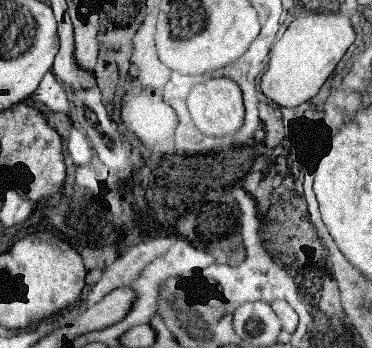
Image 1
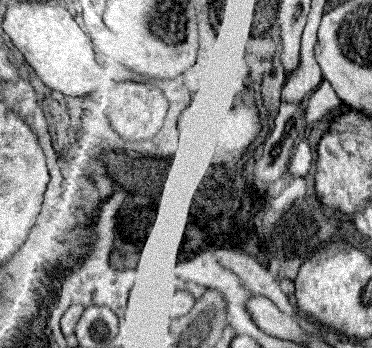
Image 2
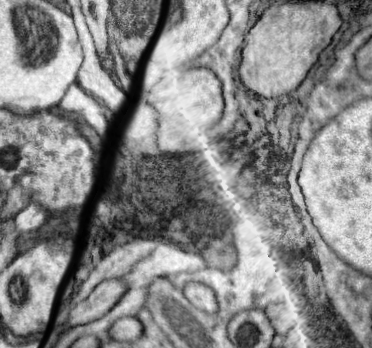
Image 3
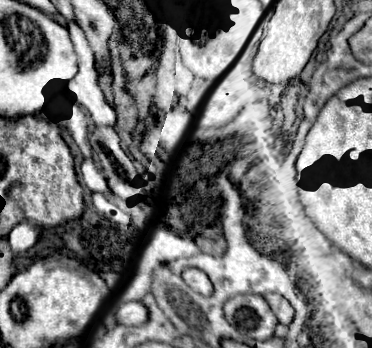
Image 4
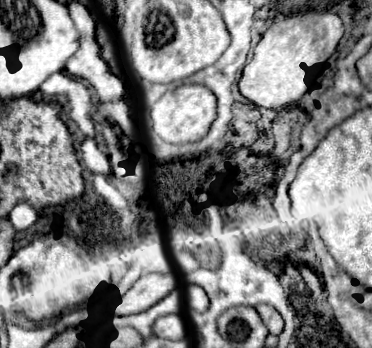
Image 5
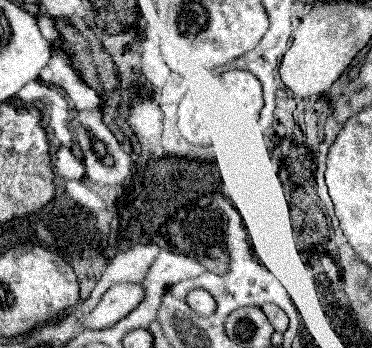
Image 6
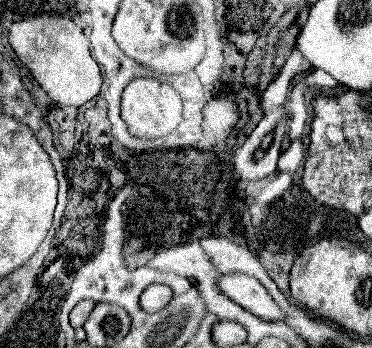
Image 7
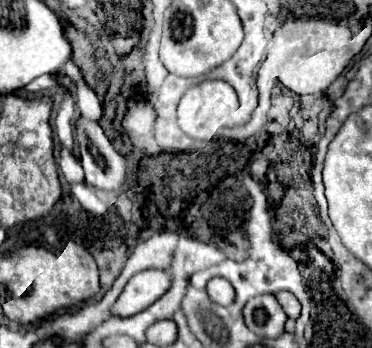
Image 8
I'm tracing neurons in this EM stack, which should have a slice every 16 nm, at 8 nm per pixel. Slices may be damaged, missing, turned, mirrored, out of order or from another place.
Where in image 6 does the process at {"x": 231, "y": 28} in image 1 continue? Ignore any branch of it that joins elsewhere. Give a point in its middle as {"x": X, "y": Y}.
{"x": 211, "y": 23}

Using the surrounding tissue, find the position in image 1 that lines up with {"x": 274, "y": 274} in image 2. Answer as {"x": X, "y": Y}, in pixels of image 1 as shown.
{"x": 108, "y": 264}

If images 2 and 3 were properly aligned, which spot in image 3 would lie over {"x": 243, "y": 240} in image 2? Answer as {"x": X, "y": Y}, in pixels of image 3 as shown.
{"x": 129, "y": 231}

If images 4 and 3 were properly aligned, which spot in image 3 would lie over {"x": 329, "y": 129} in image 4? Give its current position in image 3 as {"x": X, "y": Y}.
{"x": 326, "y": 152}

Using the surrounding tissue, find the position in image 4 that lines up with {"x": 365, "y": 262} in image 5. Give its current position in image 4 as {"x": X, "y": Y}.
{"x": 358, "y": 238}

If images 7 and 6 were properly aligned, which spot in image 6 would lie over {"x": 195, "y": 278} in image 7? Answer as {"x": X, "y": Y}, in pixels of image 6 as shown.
{"x": 166, "y": 286}

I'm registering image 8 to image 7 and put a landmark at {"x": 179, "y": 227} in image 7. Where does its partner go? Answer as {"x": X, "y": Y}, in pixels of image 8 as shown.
{"x": 194, "y": 220}

